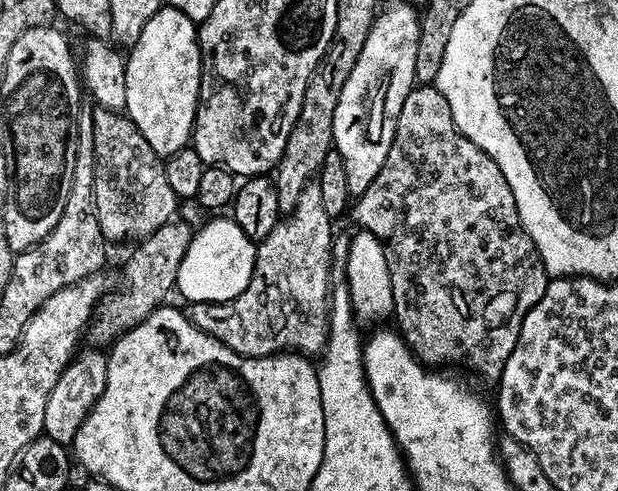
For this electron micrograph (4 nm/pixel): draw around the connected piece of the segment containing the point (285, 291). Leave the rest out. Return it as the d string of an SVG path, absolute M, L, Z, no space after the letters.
M316 182L307 185L303 194L299 194L299 202L295 202L295 210L291 210L284 218L278 219L275 230L271 230L271 234L267 234L267 238L263 238L256 245L257 257L254 260L254 270L247 288L231 301L190 303L187 308L189 320L196 328L203 330L208 336L214 336L219 342L223 342L223 346L235 350L240 356L271 356L282 351L283 344L277 341L277 335L284 328L286 332L284 347L286 349L296 350L301 354L324 353L325 343L329 337L329 269L335 264L335 260L333 260L333 224L334 221L327 214L327 210L323 210L323 197L319 191L319 186Z

